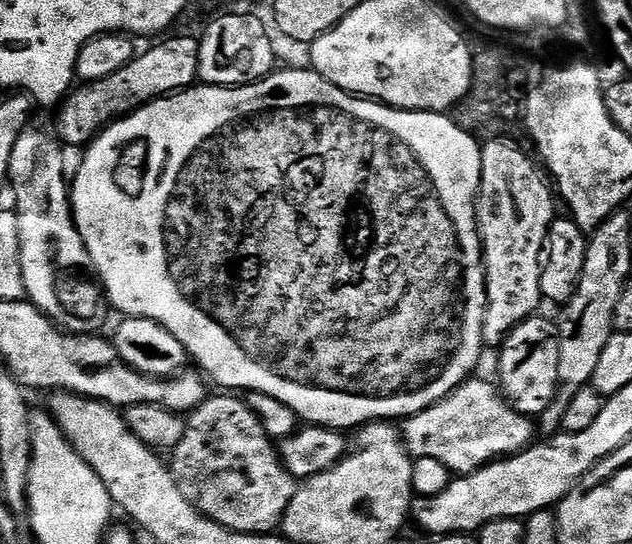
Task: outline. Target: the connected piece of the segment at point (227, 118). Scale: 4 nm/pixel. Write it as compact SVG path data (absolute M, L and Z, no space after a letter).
M306 68L306 70L281 70L281 71L280 71L280 70L281 70L281 69L278 69L278 70L277 70L277 71L276 71L276 72L274 72L274 73L272 73L272 74L270 74L270 75L269 75L269 77L267 77L267 78L262 78L262 79L261 79L261 81L259 81L259 82L252 82L252 84L250 84L250 86L235 86L235 87L231 87L231 86L207 86L207 85L204 85L204 84L197 84L197 85L194 85L194 86L193 86L193 87L192 87L192 88L190 88L190 89L188 89L188 90L182 90L182 91L180 91L180 92L178 92L178 93L175 93L175 94L171 94L171 95L168 95L168 96L166 96L166 97L164 97L164 98L154 98L154 99L153 99L153 101L151 101L151 102L148 102L148 103L147 103L147 104L146 104L146 106L139 106L139 107L137 107L137 109L136 109L136 110L134 110L134 111L132 111L132 112L130 112L130 113L128 113L128 114L126 114L126 115L125 115L125 117L123 117L123 118L118 118L118 119L117 119L117 121L115 121L115 122L110 122L110 123L109 123L109 125L108 125L108 126L106 126L106 127L105 127L105 129L104 129L104 130L102 130L102 131L101 131L101 133L100 133L100 134L98 134L98 135L97 135L97 137L96 137L96 138L94 138L94 139L93 139L93 141L92 141L92 142L90 142L90 143L89 143L89 145L88 145L88 147L87 147L87 149L86 149L86 150L85 150L85 151L84 151L84 154L85 154L85 153L86 153L86 154L85 154L85 159L83 159L83 160L82 160L82 162L81 162L81 167L79 167L79 168L78 168L78 170L77 170L77 179L75 179L75 180L74 180L74 179L72 179L72 182L71 182L71 201L72 201L72 203L73 203L73 218L74 218L74 219L75 219L75 220L76 220L76 221L77 221L77 231L78 231L78 232L79 232L79 236L83 236L83 244L84 244L84 245L85 245L85 247L86 247L86 248L87 248L87 252L88 252L88 253L89 253L89 255L90 255L90 256L91 256L91 260L92 260L92 261L93 261L93 269L94 269L94 271L95 271L95 273L96 273L96 275L97 275L97 277L98 277L98 279L99 279L99 281L100 281L100 283L101 283L101 285L102 285L102 286L104 286L104 288L105 288L105 296L106 296L106 299L107 299L107 302L108 302L108 305L109 305L109 306L110 306L110 307L112 307L112 309L113 309L113 306L114 306L114 308L115 308L115 309L117 309L117 310L122 310L122 312L123 312L123 313L122 313L122 315L125 315L125 316L128 316L128 317L130 317L130 318L149 318L149 319L150 319L150 320L151 320L151 321L153 321L153 322L158 322L158 324L160 324L160 325L161 325L161 326L162 326L162 327L163 327L163 328L167 328L167 332L171 332L171 336L175 336L175 340L179 340L179 341L180 341L180 342L181 342L181 343L182 343L182 344L183 344L183 348L184 348L184 349L185 349L185 352L186 352L186 355L188 355L188 357L189 357L189 358L190 358L190 359L192 359L192 361L193 361L193 358L194 358L194 360L195 360L195 361L197 361L197 362L198 362L198 364L199 364L199 365L201 365L201 366L202 366L202 368L201 368L201 367L200 367L200 369L201 369L201 370L202 370L202 371L204 371L204 373L205 373L205 374L206 374L206 375L208 375L208 377L209 377L209 378L210 378L210 379L212 379L212 378L211 378L211 377L213 377L213 378L214 378L214 380L215 380L215 381L217 381L217 382L218 382L218 384L219 384L219 385L221 385L221 386L226 386L226 388L227 388L227 389L229 389L229 390L226 390L226 391L229 391L229 392L241 392L241 391L237 391L237 390L245 390L245 391L244 391L244 392L263 392L263 393L264 393L264 394L266 394L266 395L267 395L267 396L275 396L275 400L283 400L283 404L287 404L287 405L288 405L288 406L289 406L289 407L290 407L290 408L291 408L291 409L292 409L292 410L293 410L293 411L294 411L294 412L295 412L295 413L296 413L296 414L297 414L297 416L298 416L298 419L301 419L301 420L304 420L304 421L305 421L305 422L306 422L306 423L309 423L309 424L316 424L316 425L319 425L319 426L324 426L324 427L326 427L326 428L328 428L328 429L331 429L331 430L335 430L335 431L338 431L338 432L349 432L349 429L351 429L351 428L352 428L352 426L354 426L354 428L360 428L360 427L362 427L362 426L364 426L364 425L366 425L366 424L368 424L368 423L370 423L370 422L376 422L376 421L378 421L378 420L397 420L397 419L393 419L393 418L398 418L398 420L404 420L404 419L407 419L407 418L409 418L409 417L410 417L410 416L411 416L411 415L412 415L412 414L418 414L418 413L419 413L419 412L423 412L423 411L424 411L424 410L425 410L425 409L427 409L427 408L428 408L428 407L429 407L429 406L434 406L434 404L435 404L435 403L436 403L436 402L438 402L438 401L439 401L439 400L443 400L443 399L444 399L444 398L446 398L446 396L447 396L447 395L448 395L448 394L449 394L449 393L450 393L450 392L452 392L452 390L453 390L453 389L455 389L455 387L456 387L456 386L459 386L459 385L461 385L461 383L462 383L462 382L464 382L464 381L466 381L466 379L468 379L468 378L469 378L469 377L470 377L470 375L472 375L472 374L473 374L473 373L474 373L474 371L476 371L476 370L473 370L473 369L475 369L475 368L476 368L476 366L477 366L477 361L479 361L479 360L480 360L480 358L481 358L481 350L482 350L482 351L484 351L484 350L485 350L485 349L486 349L486 345L485 345L485 341L484 341L484 340L483 340L483 324L484 324L484 323L485 323L485 309L486 309L486 308L487 308L487 292L486 292L486 291L485 291L485 258L484 258L484 256L482 256L482 254L481 254L481 234L480 234L480 233L479 233L479 232L478 232L478 231L477 231L477 193L478 193L478 192L479 192L479 188L480 188L480 187L481 187L481 146L480 146L480 145L479 145L479 142L478 142L478 139L476 139L476 138L474 138L474 137L473 137L473 135L472 135L472 134L469 134L469 133L468 133L468 132L466 132L466 131L465 131L465 130L464 130L464 129L463 129L463 128L459 128L459 127L458 127L458 126L457 126L457 123L456 123L456 122L454 122L454 121L453 121L453 119L452 119L452 117L450 117L450 115L449 115L449 114L448 114L448 113L445 113L445 112L426 112L426 111L424 111L424 110L397 110L397 109L396 109L396 108L395 108L395 107L393 107L393 106L386 106L386 105L385 105L385 103L383 103L383 102L374 102L374 101L372 101L372 100L370 100L370 99L368 99L368 98L362 98L362 97L360 97L360 96L354 96L354 95L351 95L351 94L348 94L348 92L347 92L347 91L345 91L345 90L340 90L340 89L339 89L339 88L338 88L338 86L336 86L336 85L335 85L335 84L331 84L331 83L330 83L330 82L328 82L328 80L326 80L326 79L325 79L325 78L324 78L324 76L322 76L322 74L319 74L319 73L317 73L317 71L316 71L316 70L314 70L314 69L312 69L312 68Z

